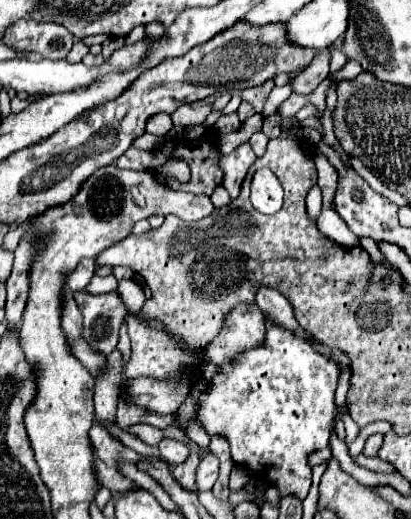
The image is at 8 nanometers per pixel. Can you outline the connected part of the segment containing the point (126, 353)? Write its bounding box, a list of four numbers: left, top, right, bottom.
[117,322,131,362]

